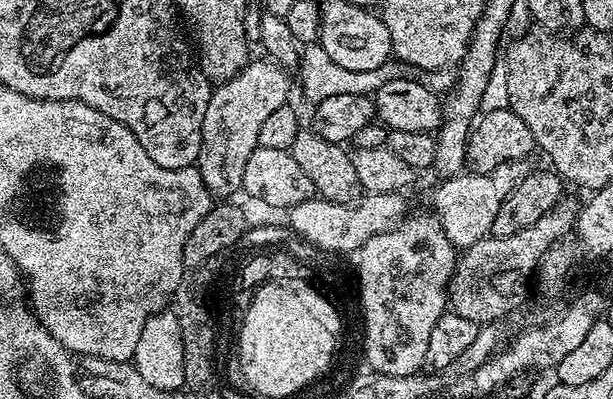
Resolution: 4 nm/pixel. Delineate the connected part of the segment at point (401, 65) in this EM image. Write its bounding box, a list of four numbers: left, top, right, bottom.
[298,42,455,105]

